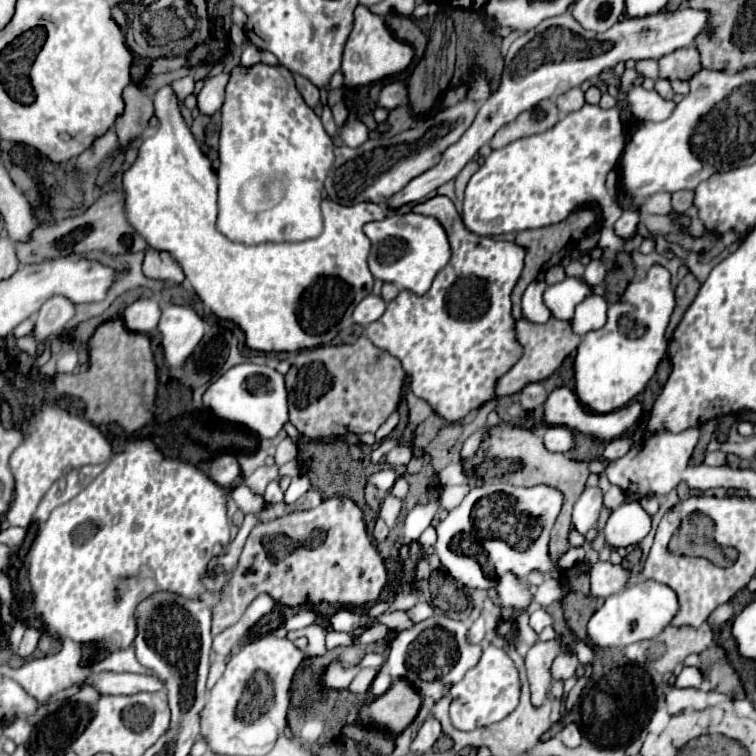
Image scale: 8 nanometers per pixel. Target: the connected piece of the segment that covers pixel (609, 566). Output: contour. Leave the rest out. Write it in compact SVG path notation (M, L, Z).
M597 561L591 571L591 595L597 599L605 599L613 593L619 593L625 589L629 581L631 571L623 565L613 565L611 561Z

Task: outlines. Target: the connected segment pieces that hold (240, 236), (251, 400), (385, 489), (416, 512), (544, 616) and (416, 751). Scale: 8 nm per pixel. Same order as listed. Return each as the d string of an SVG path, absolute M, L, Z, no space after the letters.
M257 63L249 69L243 67L235 67L231 71L231 79L227 83L227 95L225 95L225 103L223 103L223 121L221 121L221 137L219 137L219 161L221 167L217 171L219 177L219 219L217 219L217 229L229 237L231 241L239 241L245 245L259 245L259 243L283 243L283 241L307 241L307 239L315 239L321 231L323 231L323 217L321 217L321 191L323 191L323 181L327 177L327 171L333 165L333 143L331 137L325 133L321 119L313 113L313 109L309 109L303 101L303 97L299 95L299 91L295 89L295 81L293 81L293 73L285 67L269 67L263 63Z
M241 363L233 369L229 369L223 377L219 377L215 383L209 385L203 403L221 419L243 423L255 433L259 433L265 439L275 437L287 417L287 391L285 391L285 379L281 373L277 373L273 367L267 365L253 365L253 363Z
M381 469L381 471L373 473L369 479L379 489L379 497L387 497L387 493L391 491L391 487L393 487L393 483L397 479L397 473L395 473L395 469Z
M431 499L429 503L425 503L425 505L415 505L411 511L409 511L409 515L407 515L407 519L405 519L405 525L403 525L403 539L407 541L407 543L411 543L411 541L417 541L419 539L419 535L427 529L427 525L431 525L431 521L435 519L435 515L437 515L437 511L439 511L439 499Z
M537 609L537 611L531 613L531 621L529 621L529 625L533 627L535 633L541 633L547 625L551 625L551 617L549 617L549 613L547 613L545 609Z
M427 719L423 723L423 727L419 729L417 737L411 743L411 755L423 755L423 753L427 753L433 747L433 743L437 741L439 735L441 735L439 721L437 719Z

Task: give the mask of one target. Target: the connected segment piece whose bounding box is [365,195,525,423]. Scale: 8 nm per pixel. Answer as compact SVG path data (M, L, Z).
M437 195L415 205L413 211L425 217L435 217L443 225L453 251L451 261L437 273L431 289L423 297L417 297L411 291L401 291L387 305L383 317L365 329L365 335L373 345L389 351L403 363L403 369L411 377L411 391L417 397L425 399L448 423L455 423L471 409L493 399L495 381L521 357L521 347L515 339L515 321L511 317L511 291L523 271L525 249L517 243L493 241L491 237L479 237L467 231L455 205L447 197Z

